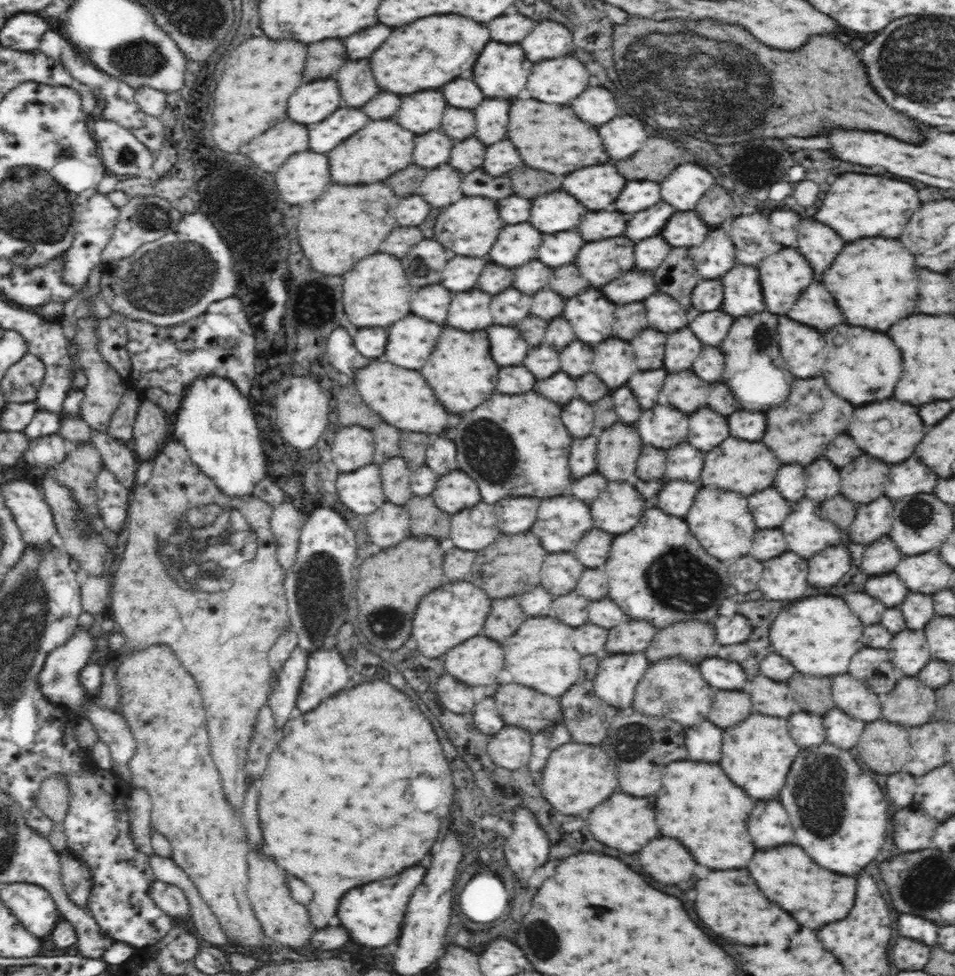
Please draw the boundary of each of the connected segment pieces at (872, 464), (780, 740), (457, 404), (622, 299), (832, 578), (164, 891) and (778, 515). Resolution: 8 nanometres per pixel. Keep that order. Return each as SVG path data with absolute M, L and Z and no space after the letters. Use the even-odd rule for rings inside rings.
M864 458L864 462L860 464L848 464L840 470L840 478L842 478L842 494L848 498L848 500L854 500L854 502L872 502L874 498L882 496L884 494L884 484L888 482L888 464L884 464L882 460L876 460L876 458Z
M753 712L738 726L724 730L724 746L720 766L726 770L730 780L744 788L752 798L768 800L776 798L784 788L788 770L798 754L798 746L788 732L784 718L772 718Z
M446 326L442 330L442 338L438 338L438 344L432 356L422 368L422 374L426 382L430 384L430 388L434 390L436 398L442 398L440 402L444 404L444 408L452 414L460 414L468 408L470 402L474 410L478 404L486 402L492 396L492 392L496 390L496 382L498 382L498 368L500 366L490 356L488 334L484 330L482 332L462 332L462 330ZM448 398L482 398L482 400L448 400Z
M626 272L618 280L604 286L602 292L606 294L608 300L612 300L616 304L628 304L628 302L636 302L640 298L648 298L650 294L654 294L656 282L650 274Z
M830 546L808 560L808 582L812 586L834 586L850 570L850 552L844 546Z
M154 880L148 888L148 894L154 902L170 916L189 917L189 902L184 891L173 884Z
M774 488L752 494L748 502L758 528L776 528L790 514L790 502L784 500Z

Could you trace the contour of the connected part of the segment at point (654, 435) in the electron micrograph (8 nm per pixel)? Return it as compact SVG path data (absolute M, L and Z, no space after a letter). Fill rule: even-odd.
M654 406L640 416L636 426L646 444L670 448L686 440L688 416L670 406Z

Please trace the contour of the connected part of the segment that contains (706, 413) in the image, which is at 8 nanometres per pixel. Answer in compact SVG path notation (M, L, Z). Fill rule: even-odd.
M700 408L698 412L694 412L690 416L688 442L694 448L710 452L714 446L718 446L728 436L730 436L730 430L728 430L728 422L724 416L712 412L708 408Z

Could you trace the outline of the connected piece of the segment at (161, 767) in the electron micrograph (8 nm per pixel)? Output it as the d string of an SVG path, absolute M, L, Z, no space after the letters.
M164 644L134 651L119 661L114 661L114 664L116 664L113 669L120 703L124 705L121 714L128 720L128 726L136 741L136 748L128 760L128 769L130 769L128 782L134 787L146 790L150 795L153 806L150 812L150 824L153 832L163 834L170 841L172 846L170 857L194 882L202 900L206 901L212 914L218 919L230 943L236 942L248 948L250 952L256 950L262 952L268 940L248 900L249 862L246 858L248 856L246 830L242 828L240 816L230 808L230 804L222 794L222 780L220 780L221 776L216 774L218 769L211 758L205 709L196 681L184 670L176 653Z

